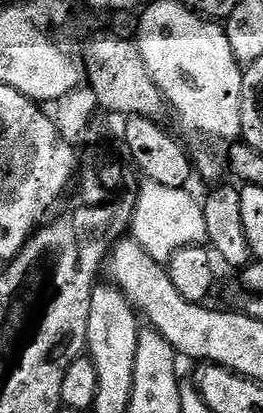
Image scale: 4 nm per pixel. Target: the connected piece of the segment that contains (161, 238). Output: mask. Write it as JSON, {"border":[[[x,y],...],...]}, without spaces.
{"border":[[[145,183],[143,187],[144,189],[139,189],[136,206],[132,213],[130,236],[131,239],[140,243],[142,250],[146,250],[146,254],[150,254],[150,258],[154,258],[154,262],[166,266],[172,261],[174,254],[178,254],[178,250],[208,244],[203,203],[199,199],[195,200],[188,188],[171,188],[170,186],[158,186],[149,183]]]}

